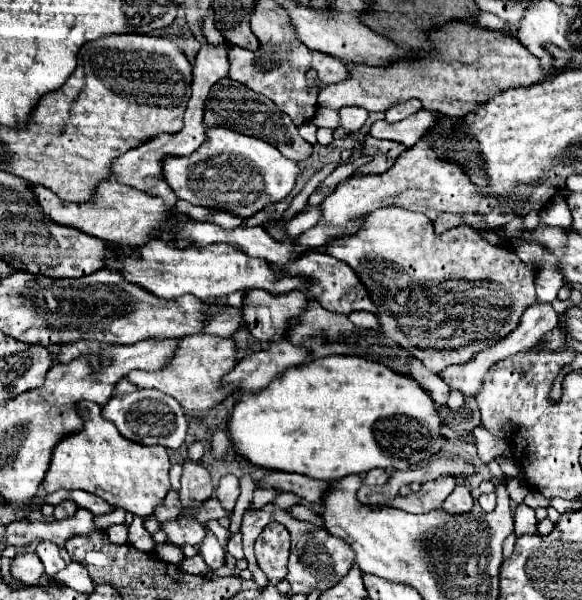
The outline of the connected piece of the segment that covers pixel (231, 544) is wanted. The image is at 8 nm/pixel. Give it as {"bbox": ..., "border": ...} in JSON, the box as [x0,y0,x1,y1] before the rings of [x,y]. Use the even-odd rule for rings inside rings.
{"bbox":[226,532,244,558],"border":[[[236,532],[236,534],[228,540],[226,550],[228,550],[228,554],[232,554],[234,558],[244,558],[244,550],[242,550],[242,532]]]}

